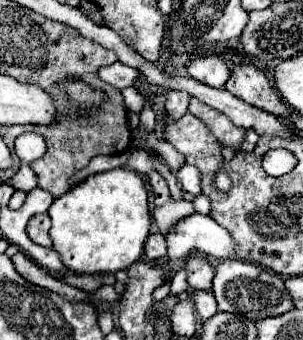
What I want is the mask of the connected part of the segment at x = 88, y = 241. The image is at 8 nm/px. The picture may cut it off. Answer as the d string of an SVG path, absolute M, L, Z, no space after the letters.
M113 168L101 174L89 176L85 182L73 186L67 194L53 200L51 208L47 210L51 218L49 238L53 250L61 256L61 262L67 270L75 274L103 274L103 272L117 272L129 268L143 252L145 238L149 234L149 204L147 204L147 190L143 180L137 172L127 168Z

